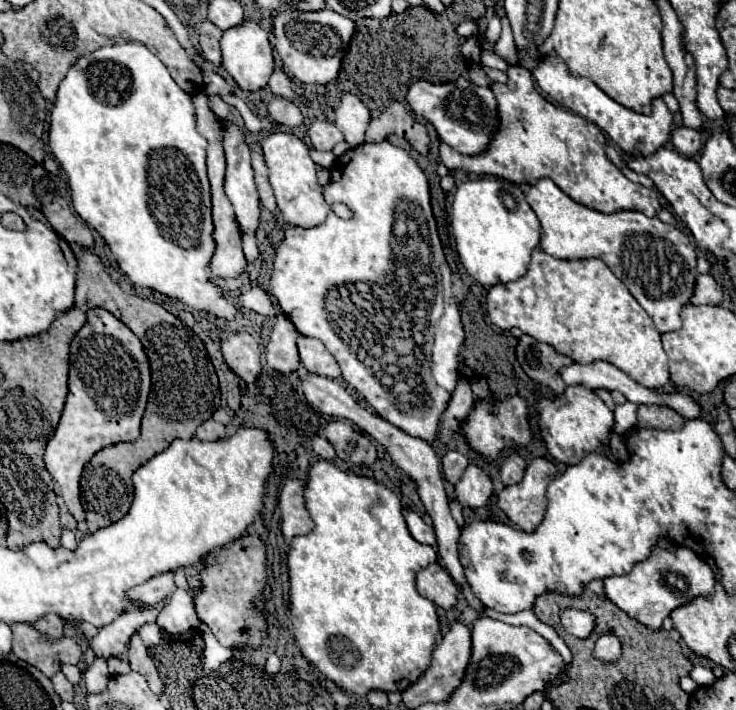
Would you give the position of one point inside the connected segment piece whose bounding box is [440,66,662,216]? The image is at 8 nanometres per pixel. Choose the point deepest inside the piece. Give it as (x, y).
(535, 139)

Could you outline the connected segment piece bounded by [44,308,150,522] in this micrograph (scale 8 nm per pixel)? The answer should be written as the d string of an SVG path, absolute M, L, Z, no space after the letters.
M92 308L88 312L88 322L82 326L82 330L74 336L70 344L70 378L68 378L68 396L62 412L62 420L52 436L52 440L46 446L44 462L52 476L52 480L60 486L62 498L70 514L80 522L86 518L82 502L80 502L80 476L84 464L102 448L136 440L140 436L140 420L148 402L150 394L150 362L144 352L142 342L136 338L136 334L122 324L116 316L112 316L108 310Z

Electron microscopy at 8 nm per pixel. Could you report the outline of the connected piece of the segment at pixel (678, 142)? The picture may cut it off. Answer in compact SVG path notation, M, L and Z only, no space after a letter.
M680 126L672 132L672 144L680 154L684 154L688 158L694 158L702 148L702 136L696 130Z

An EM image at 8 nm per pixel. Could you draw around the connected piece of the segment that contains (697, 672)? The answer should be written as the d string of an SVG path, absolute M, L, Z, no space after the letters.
M696 666L690 672L690 677L700 686L710 686L714 680L716 680L716 676L712 674L712 670L710 668L704 668L704 666Z

